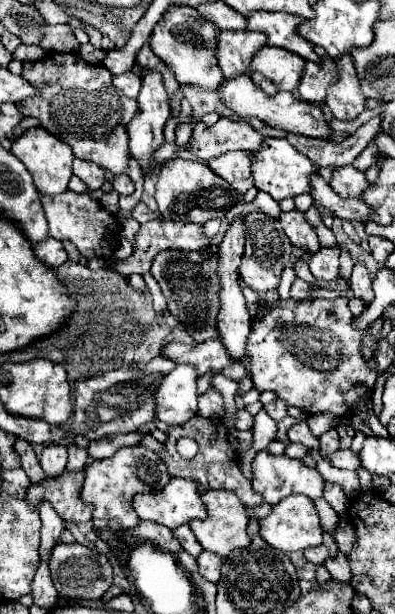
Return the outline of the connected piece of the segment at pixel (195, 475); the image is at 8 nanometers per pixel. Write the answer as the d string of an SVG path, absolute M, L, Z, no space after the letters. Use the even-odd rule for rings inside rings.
M195 415L191 421L187 421L185 425L179 425L179 427L169 427L169 433L167 433L167 443L165 443L165 451L159 453L163 463L167 465L167 471L173 475L173 477L183 477L183 479L193 479L199 483L199 489L201 493L209 491L209 489L225 489L225 491L233 491L245 507L257 507L263 503L263 497L257 495L251 487L251 481L241 473L241 469L237 467L235 459L235 451L229 447L229 441L227 441L227 429L221 421L213 421L213 419L203 419L199 415ZM179 437L191 437L197 441L199 445L199 451L193 459L183 459L177 449L175 449L175 443Z

